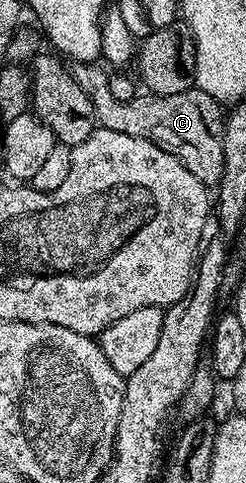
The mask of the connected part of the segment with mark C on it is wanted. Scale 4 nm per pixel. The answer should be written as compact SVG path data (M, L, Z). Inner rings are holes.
M77 62L71 67L71 71L78 88L82 88L86 96L90 96L90 104L94 104L96 121L103 129L150 140L155 146L162 147L182 164L186 164L186 168L190 168L190 173L198 176L198 180L202 180L204 186L219 187L224 171L224 153L222 152L224 140L218 133L217 127L216 130L212 127L216 122L216 117L218 117L217 122L221 117L221 107L215 98L193 88L186 92L178 92L174 96L157 96L144 92L123 102L114 100L114 96L110 96L103 65L96 62Z

